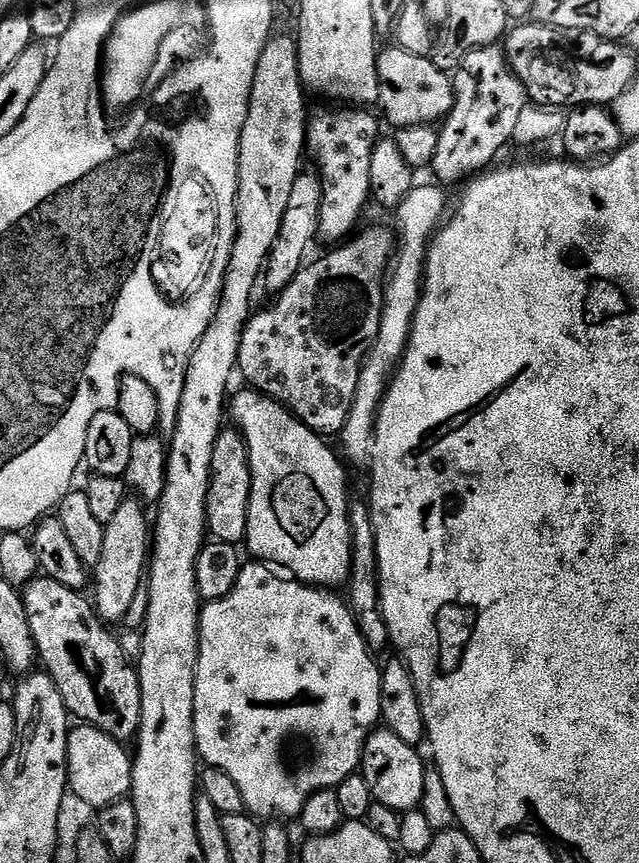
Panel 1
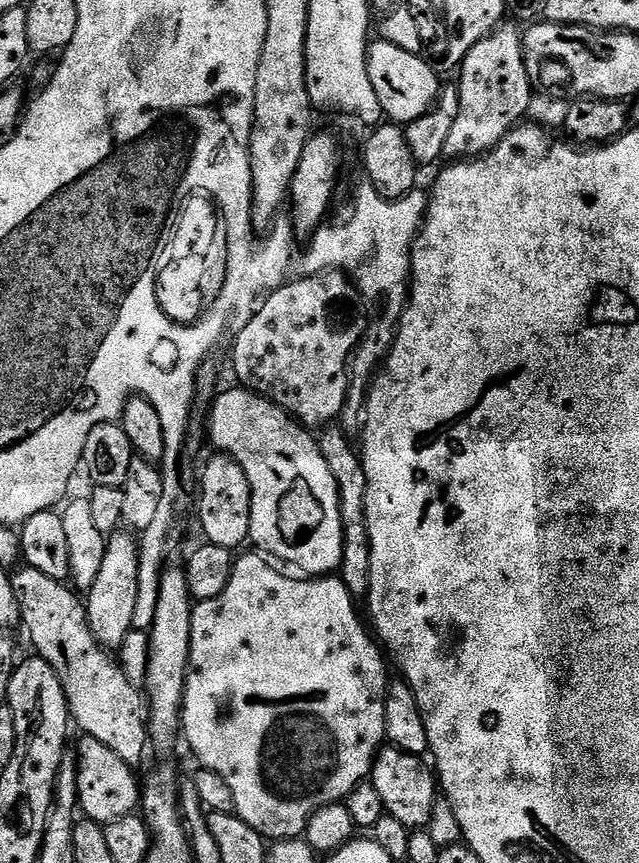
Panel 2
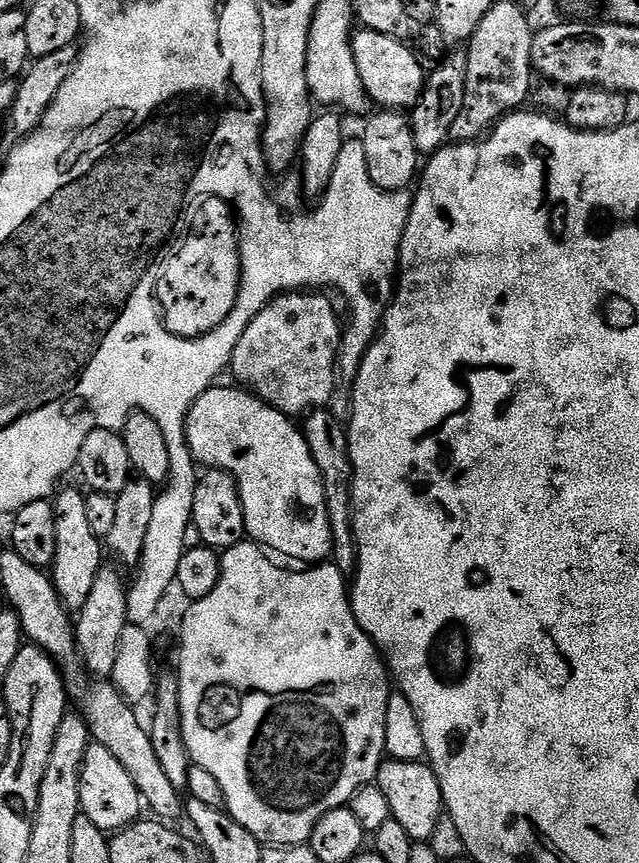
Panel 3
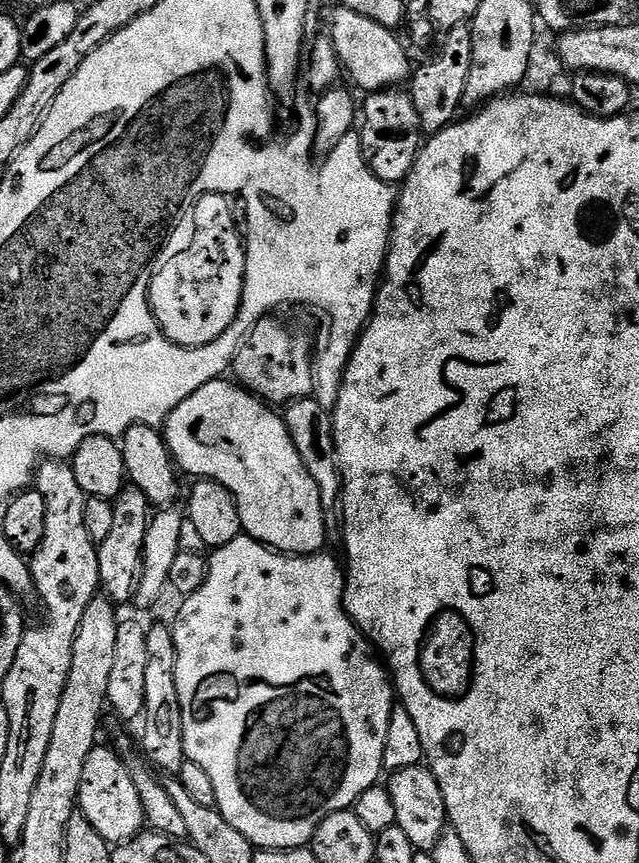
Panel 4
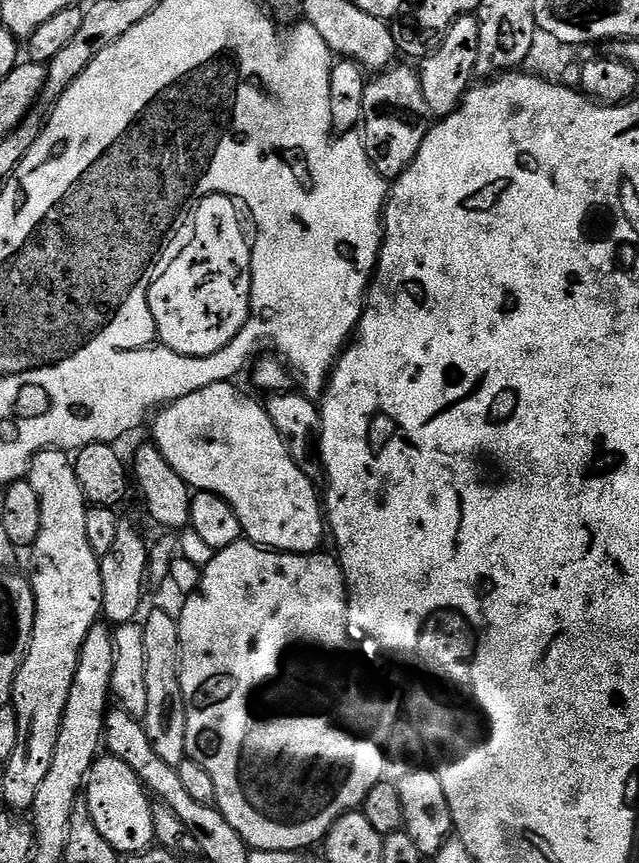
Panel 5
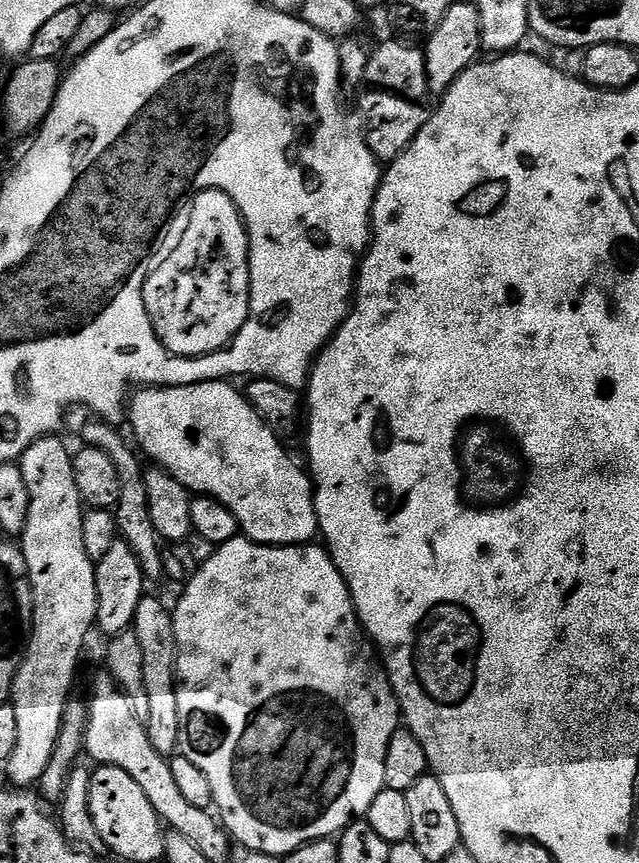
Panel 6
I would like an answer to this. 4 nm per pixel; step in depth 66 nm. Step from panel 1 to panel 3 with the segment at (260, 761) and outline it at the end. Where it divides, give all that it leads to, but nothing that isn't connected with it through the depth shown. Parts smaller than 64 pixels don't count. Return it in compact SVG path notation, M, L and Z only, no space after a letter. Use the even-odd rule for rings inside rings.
M241 542L235 544L233 548L223 549L220 557L218 584L214 586L214 590L210 590L210 594L206 594L206 598L193 600L187 605L189 608L185 610L184 621L180 624L180 668L178 667L180 678L180 717L182 718L182 734L186 742L186 750L190 754L192 763L195 767L214 774L215 780L218 781L218 786L222 786L224 808L228 815L233 816L242 826L246 826L246 830L250 830L250 834L254 834L254 838L258 838L261 845L304 846L307 845L308 839L312 836L314 826L318 822L318 818L322 818L322 814L330 814L330 810L338 810L347 806L350 798L354 798L354 794L358 789L373 783L376 779L376 772L380 769L381 763L386 756L384 743L386 742L386 702L390 695L390 673L385 665L384 657L380 654L380 649L373 644L372 640L362 630L362 626L358 626L358 622L354 618L350 599L350 584L346 579L345 573L340 572L336 564L320 562L315 566L301 567L301 572L291 572L290 569L283 568L280 564L275 564L271 558L273 559L261 545L255 542Z

